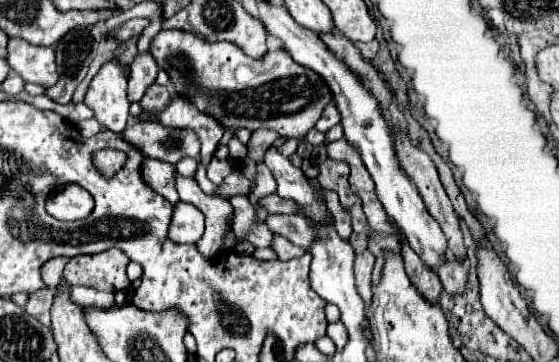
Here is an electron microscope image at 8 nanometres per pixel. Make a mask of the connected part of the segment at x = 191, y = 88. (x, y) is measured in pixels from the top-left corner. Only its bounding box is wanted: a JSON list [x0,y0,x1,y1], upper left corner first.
[151,31,331,159]

